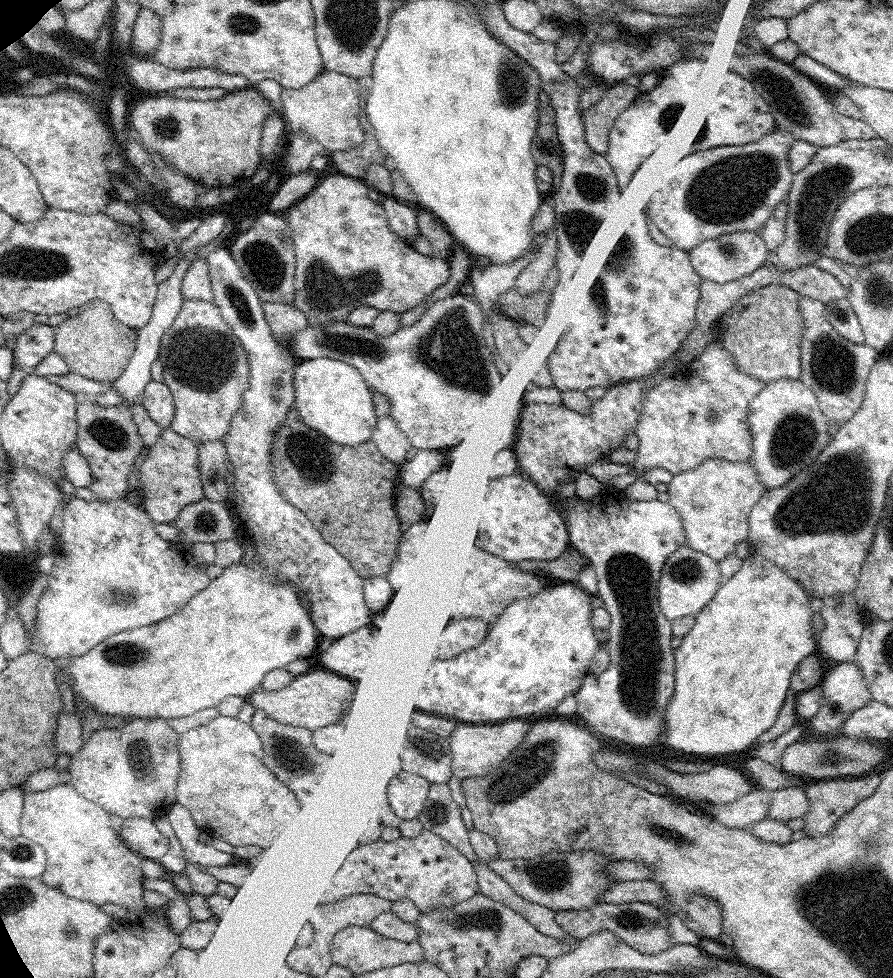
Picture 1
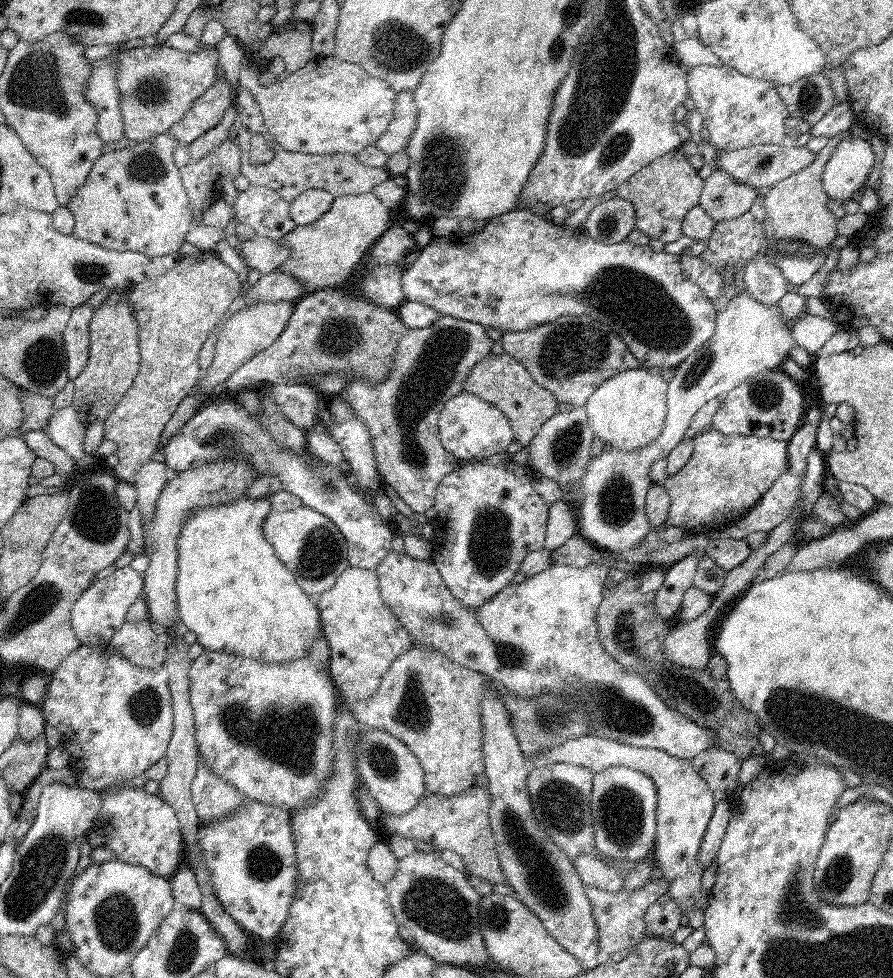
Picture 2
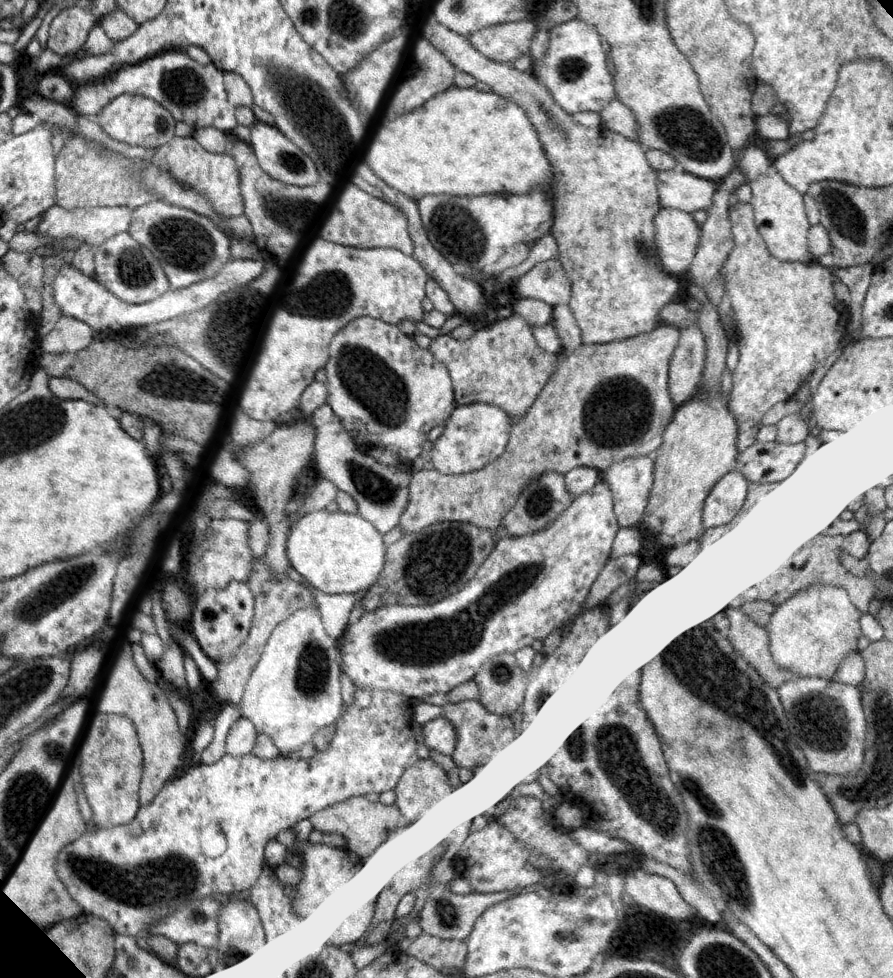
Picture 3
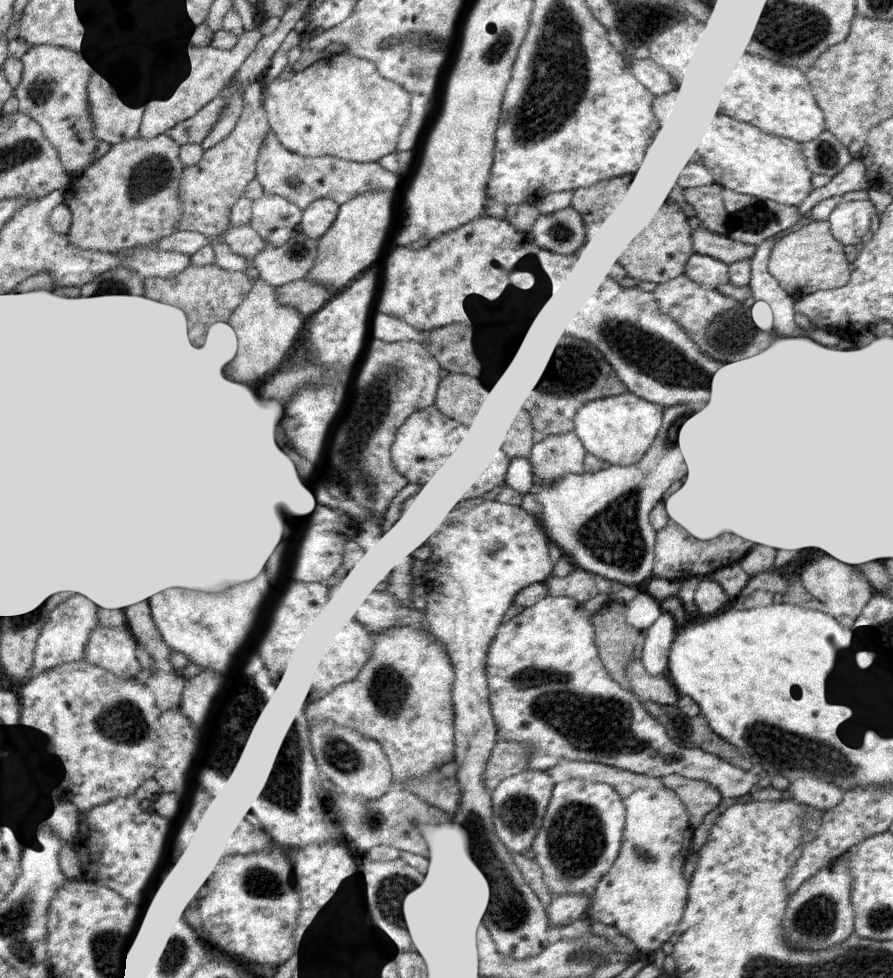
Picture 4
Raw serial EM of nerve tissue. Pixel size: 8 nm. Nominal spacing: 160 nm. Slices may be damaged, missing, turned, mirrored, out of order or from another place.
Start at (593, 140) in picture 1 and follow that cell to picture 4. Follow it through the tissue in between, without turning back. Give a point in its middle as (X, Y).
(701, 798)

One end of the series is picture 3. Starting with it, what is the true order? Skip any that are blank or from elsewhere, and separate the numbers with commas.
3, 2, 4, 1

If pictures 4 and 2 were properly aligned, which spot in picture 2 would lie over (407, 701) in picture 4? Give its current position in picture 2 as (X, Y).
(434, 683)

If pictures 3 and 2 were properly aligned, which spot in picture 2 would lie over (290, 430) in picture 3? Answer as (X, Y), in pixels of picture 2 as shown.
(583, 546)

